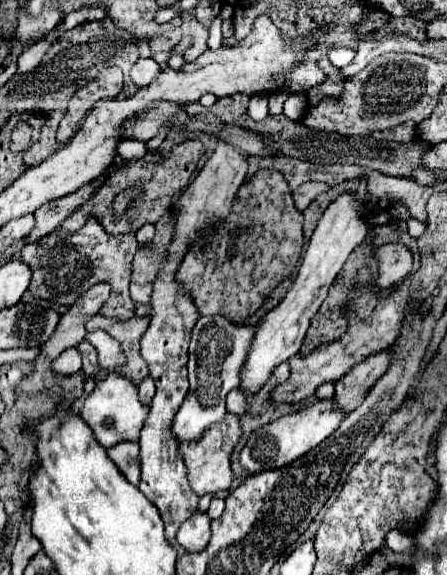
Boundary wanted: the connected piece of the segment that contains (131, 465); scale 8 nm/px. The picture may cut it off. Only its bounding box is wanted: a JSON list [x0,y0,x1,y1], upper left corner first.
[107,441,139,485]

